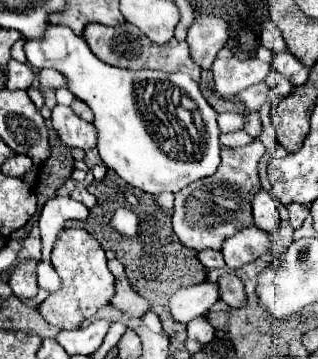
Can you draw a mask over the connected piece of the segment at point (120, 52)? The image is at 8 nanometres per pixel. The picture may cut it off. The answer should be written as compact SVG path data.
M123 22L119 26L103 26L103 24L87 24L83 30L83 38L89 44L91 52L105 64L109 66L117 66L117 68L129 68L129 70L141 70L141 68L149 68L149 70L163 70L163 72L185 72L189 74L193 80L199 80L201 68L191 60L189 56L189 48L187 42L179 42L177 38L171 38L167 44L155 44L151 40L147 40L147 36L143 36L143 32L139 32L139 28L135 28L129 22Z

